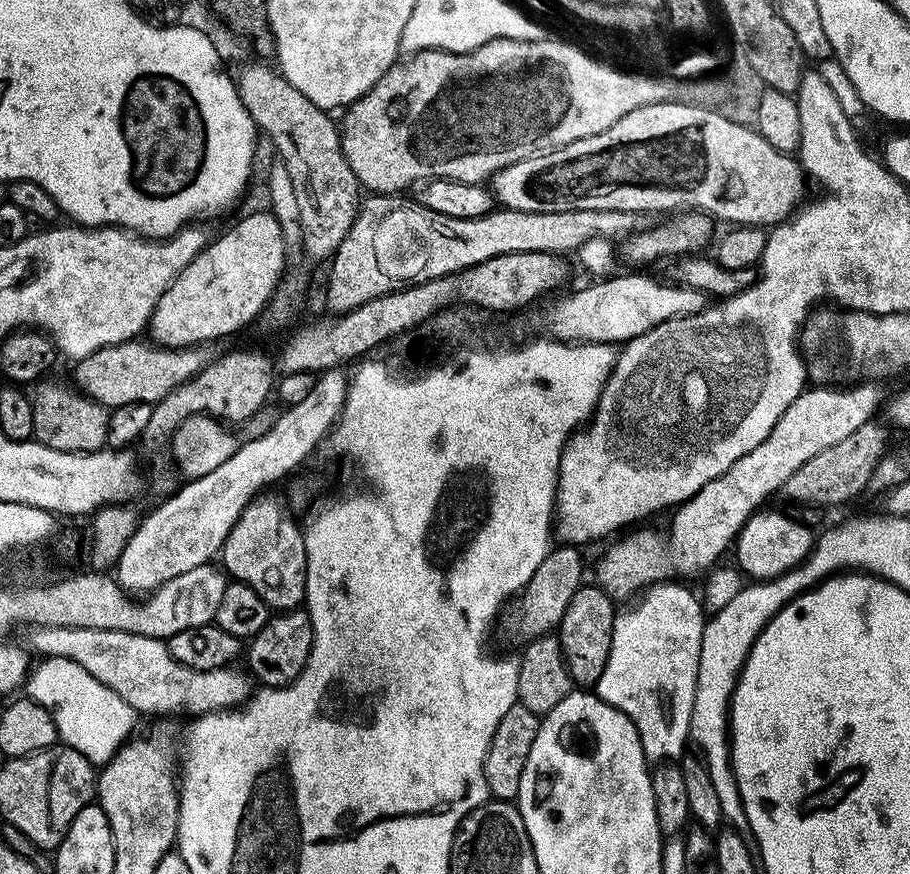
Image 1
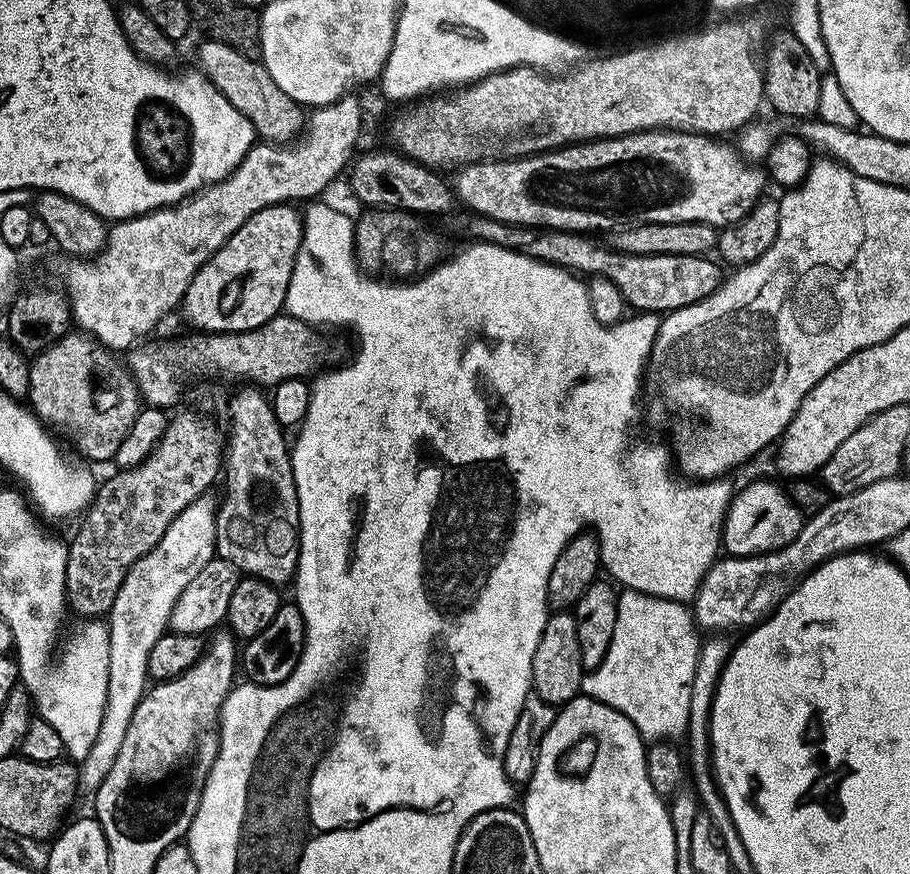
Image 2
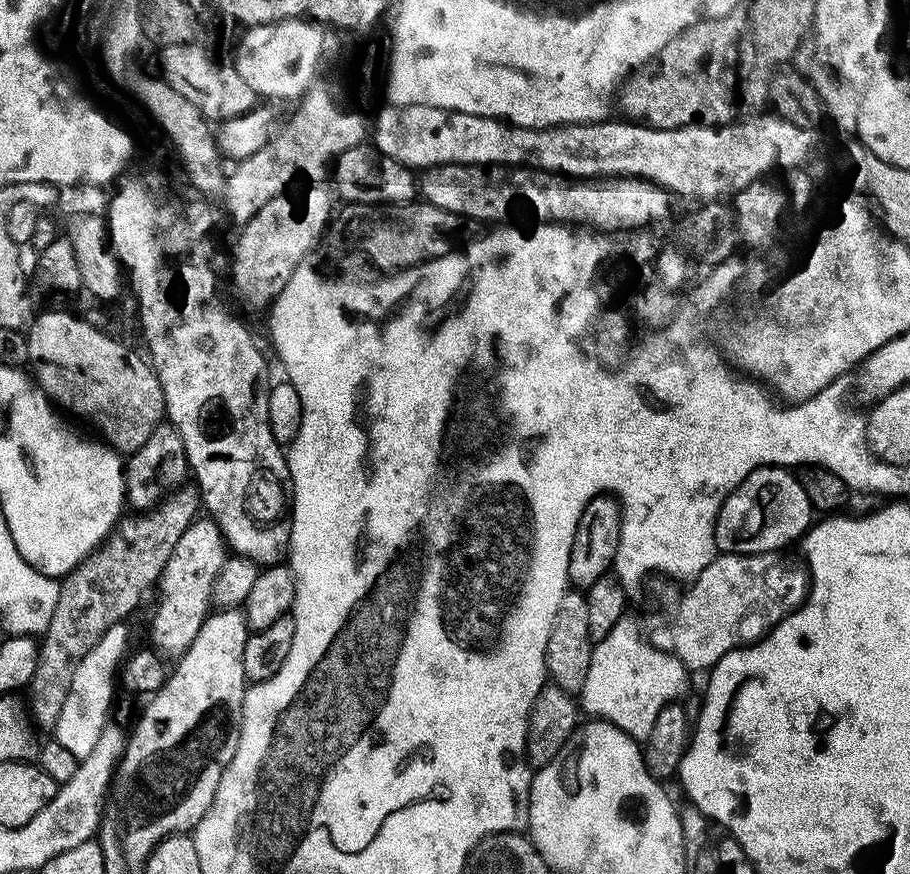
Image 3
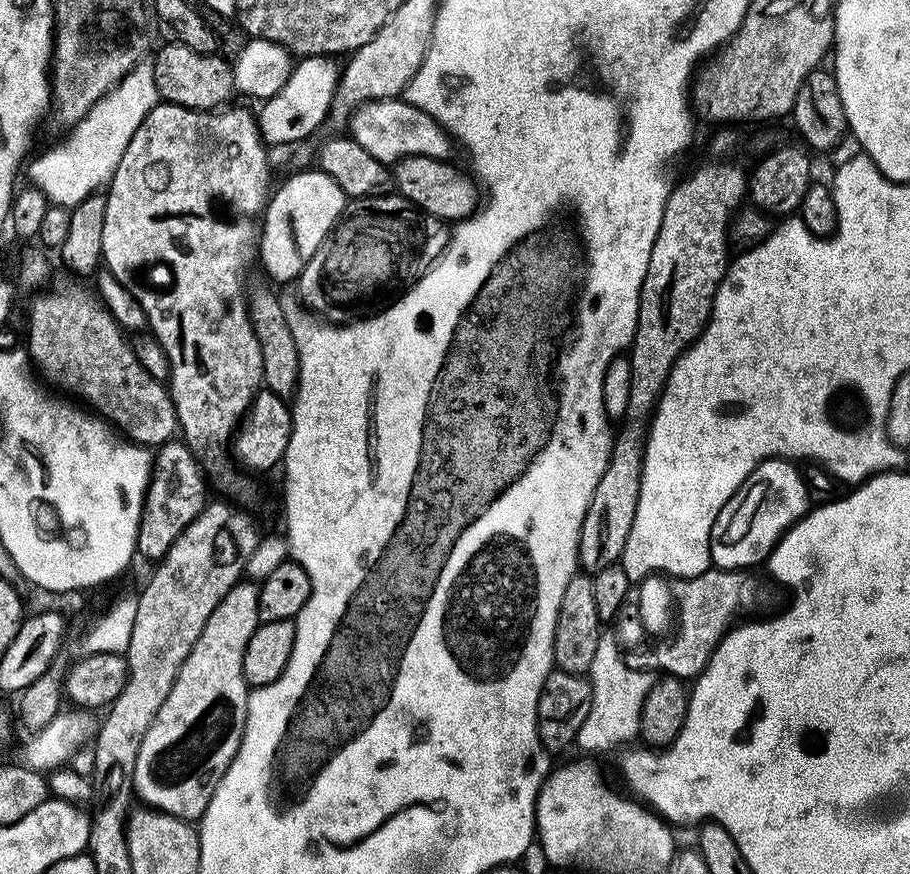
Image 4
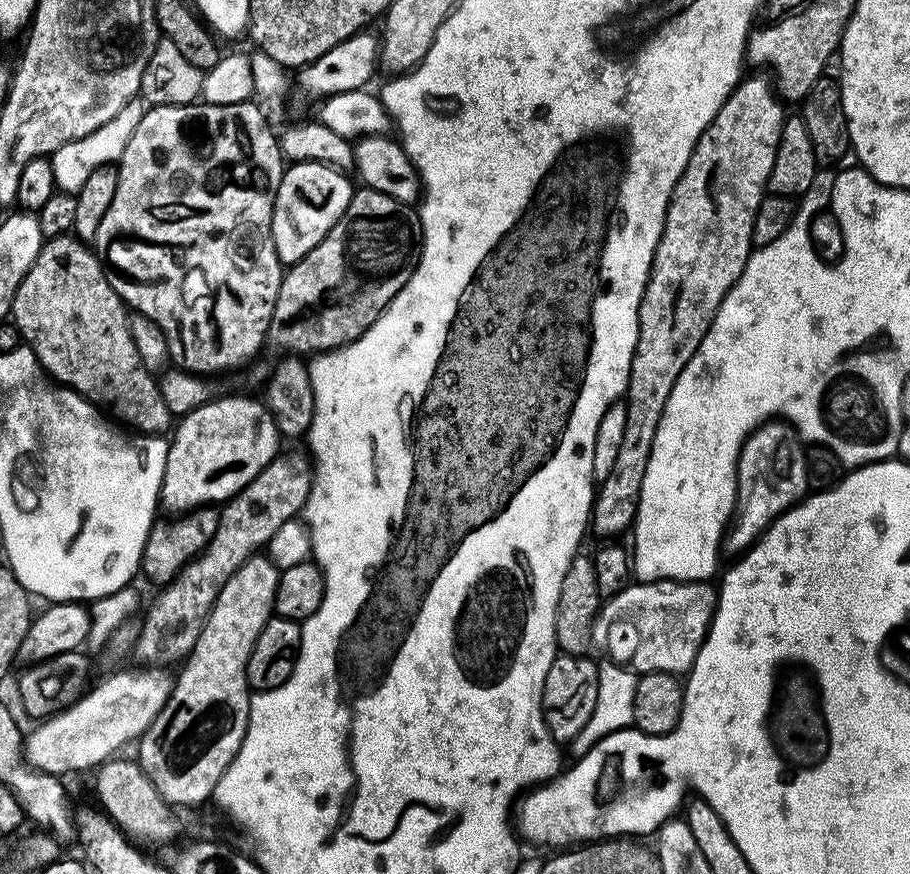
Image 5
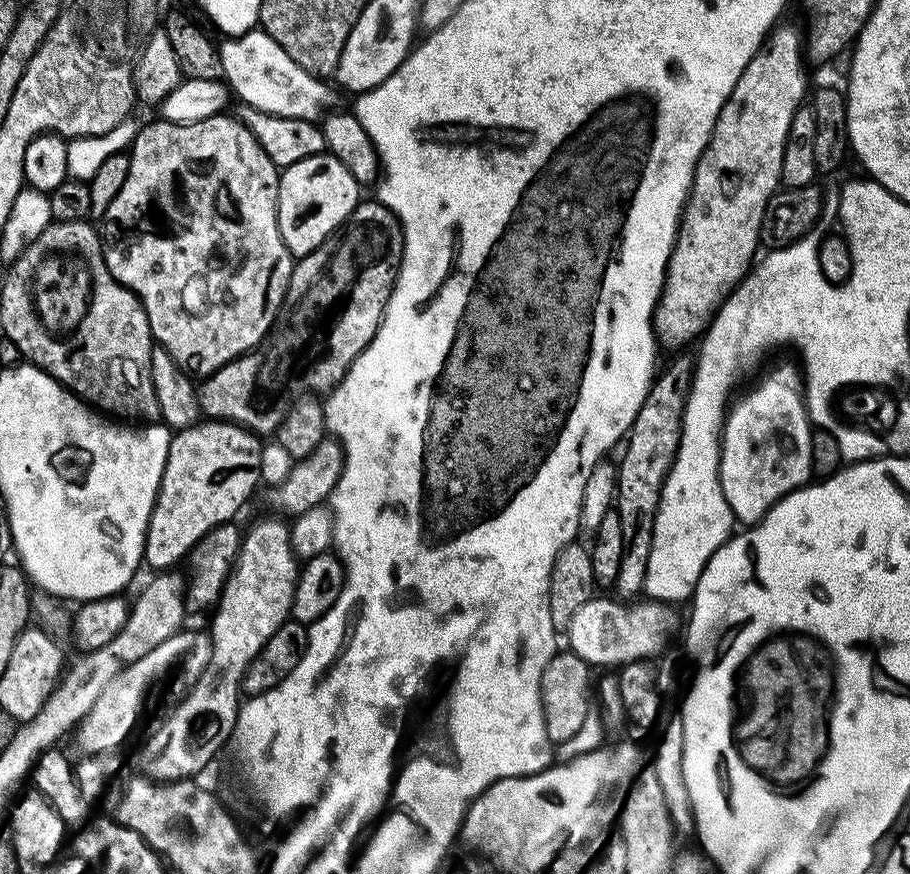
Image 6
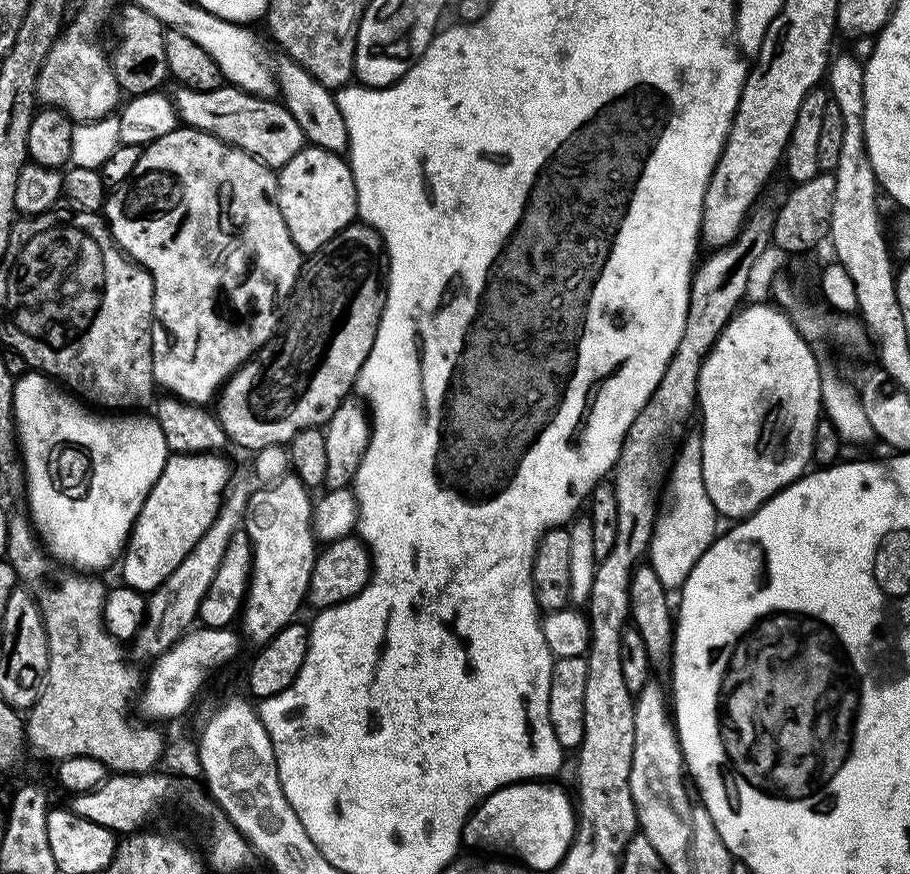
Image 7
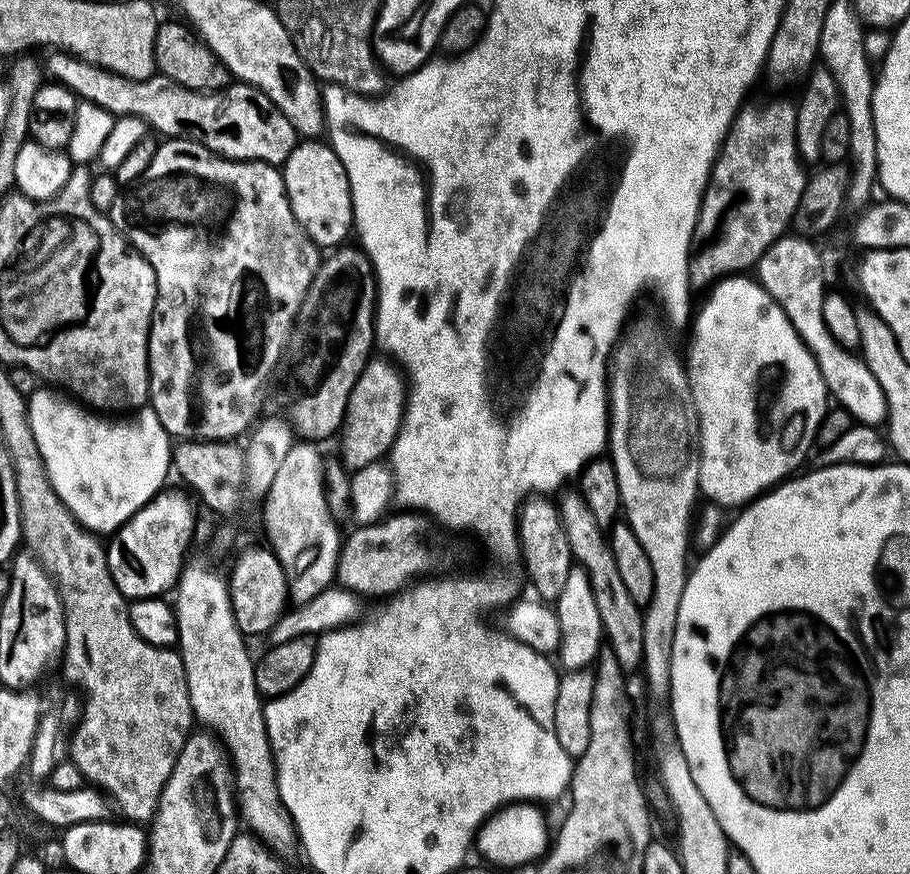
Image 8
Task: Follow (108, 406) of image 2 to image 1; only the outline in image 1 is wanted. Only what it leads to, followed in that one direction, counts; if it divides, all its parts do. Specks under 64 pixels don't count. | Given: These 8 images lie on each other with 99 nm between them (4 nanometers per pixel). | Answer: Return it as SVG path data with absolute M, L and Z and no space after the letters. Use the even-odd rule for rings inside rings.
M40 382L35 385L34 391L32 392L30 399L32 401L33 408L33 437L39 440L41 444L50 446L54 450L62 450L63 452L99 452L101 449L108 444L108 418L110 415L109 409L105 408L96 400L92 400L91 397L85 395L83 392L77 390L75 387L69 386L67 388L64 384L44 384L48 382Z

